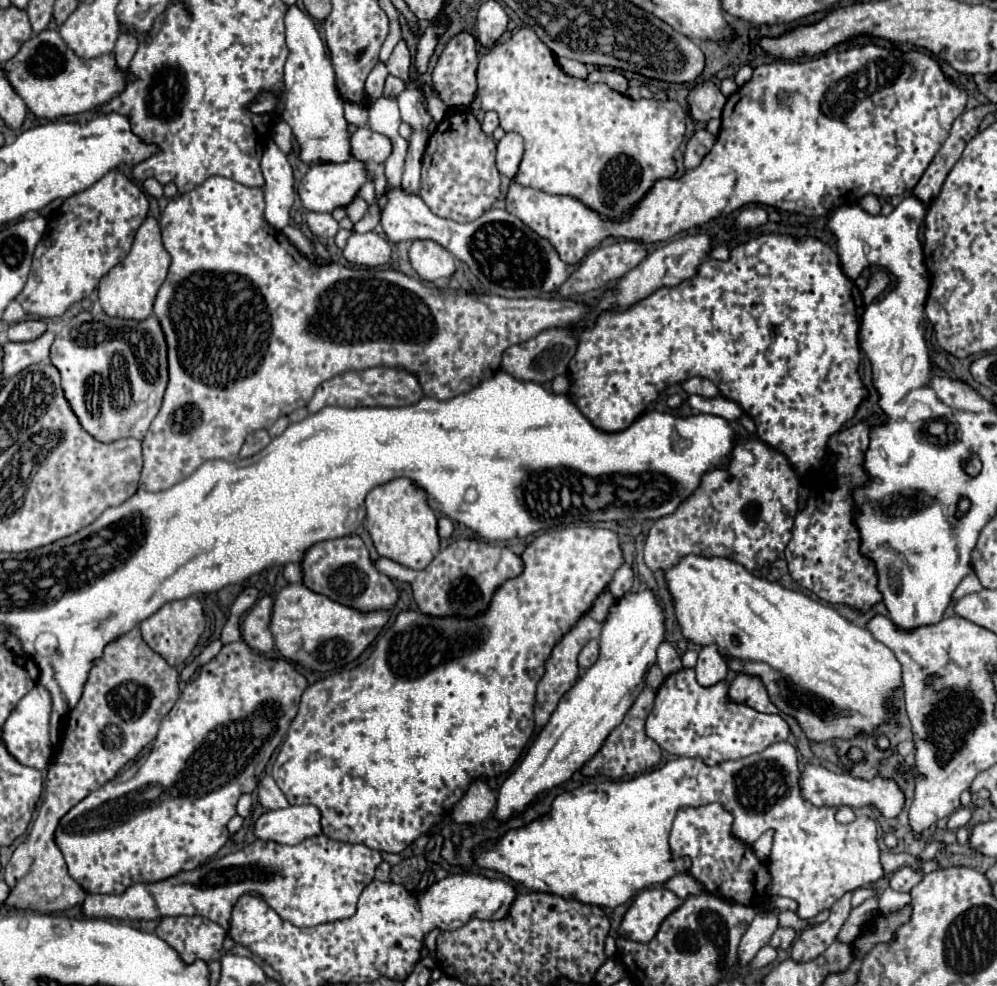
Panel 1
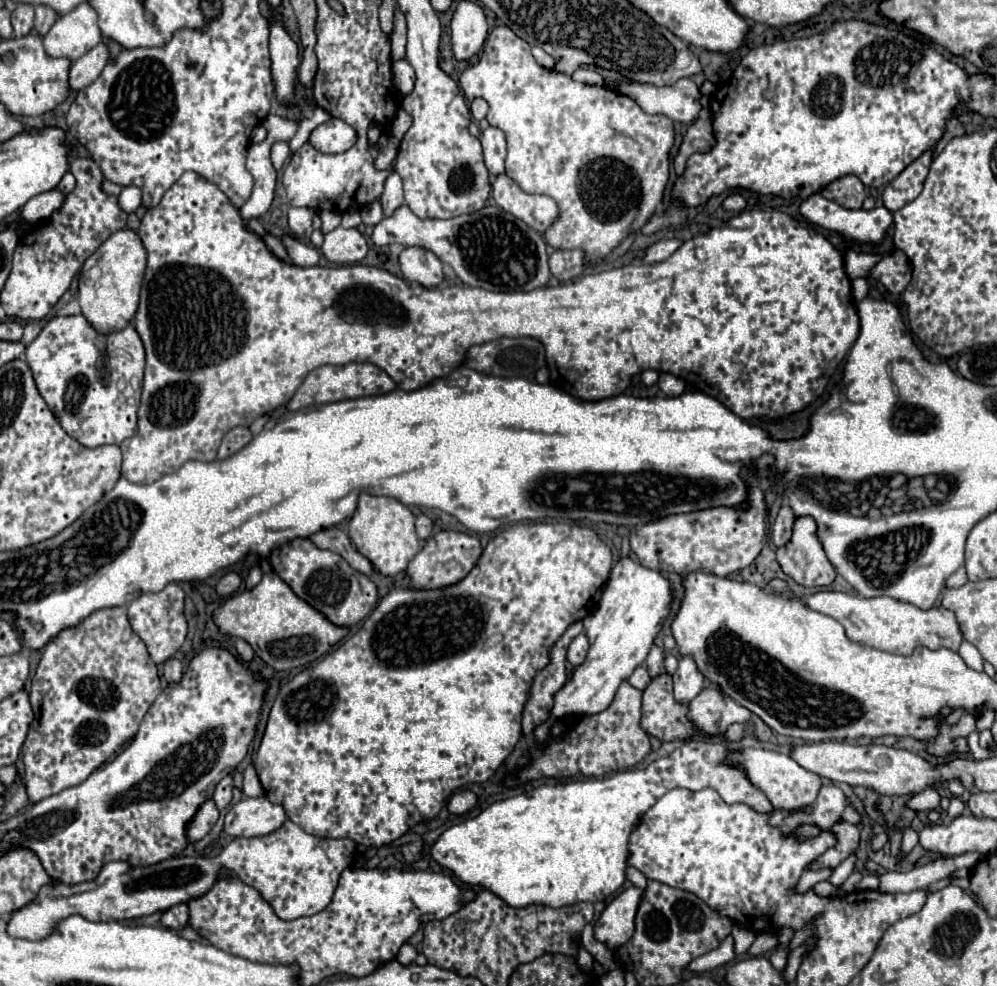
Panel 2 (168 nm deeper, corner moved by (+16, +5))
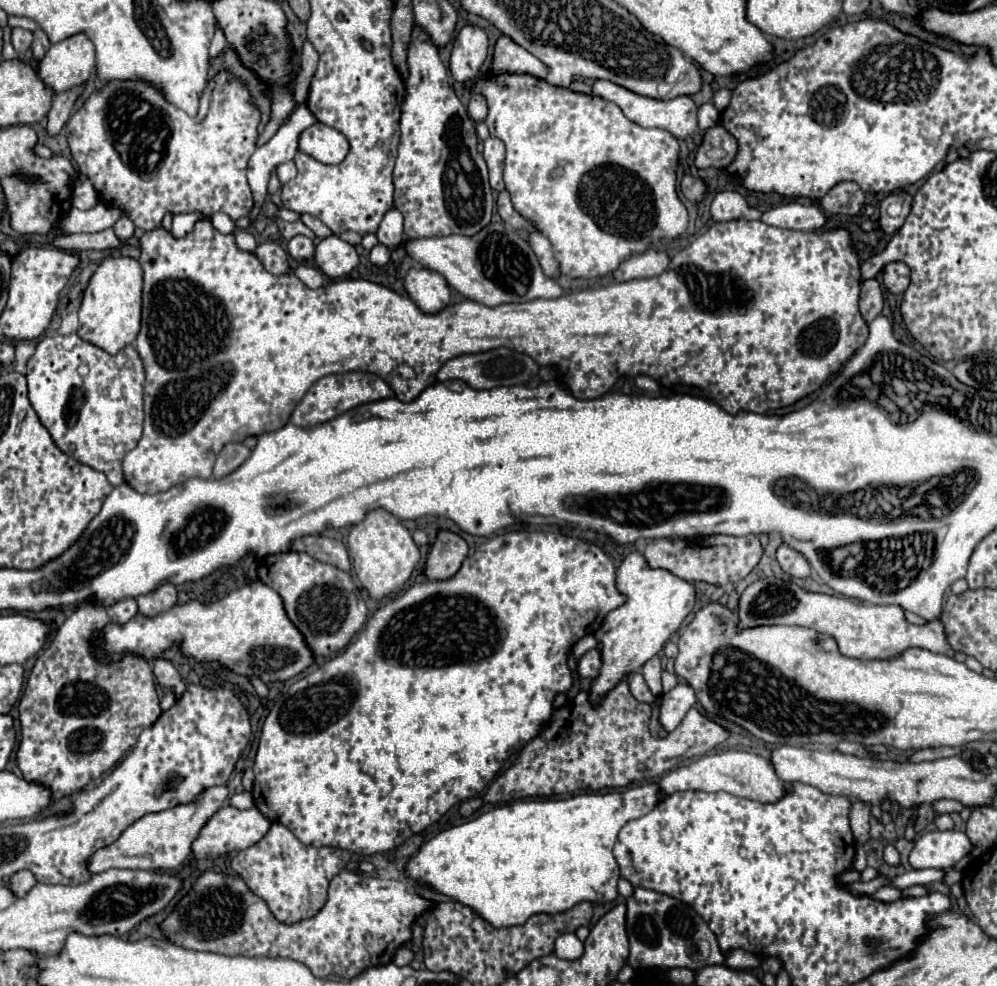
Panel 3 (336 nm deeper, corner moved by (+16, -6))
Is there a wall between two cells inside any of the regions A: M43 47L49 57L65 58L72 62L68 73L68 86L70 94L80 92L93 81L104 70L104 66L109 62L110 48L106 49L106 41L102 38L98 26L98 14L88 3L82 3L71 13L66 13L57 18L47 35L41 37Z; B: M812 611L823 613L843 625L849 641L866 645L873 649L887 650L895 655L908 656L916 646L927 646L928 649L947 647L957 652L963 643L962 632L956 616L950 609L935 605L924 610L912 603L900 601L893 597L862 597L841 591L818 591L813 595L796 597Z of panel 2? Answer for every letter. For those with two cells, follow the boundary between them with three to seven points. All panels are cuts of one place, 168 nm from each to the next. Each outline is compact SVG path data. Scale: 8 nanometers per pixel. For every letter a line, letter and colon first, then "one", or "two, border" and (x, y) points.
A: two, border (104, 41), (100, 41), (72, 62)
B: one

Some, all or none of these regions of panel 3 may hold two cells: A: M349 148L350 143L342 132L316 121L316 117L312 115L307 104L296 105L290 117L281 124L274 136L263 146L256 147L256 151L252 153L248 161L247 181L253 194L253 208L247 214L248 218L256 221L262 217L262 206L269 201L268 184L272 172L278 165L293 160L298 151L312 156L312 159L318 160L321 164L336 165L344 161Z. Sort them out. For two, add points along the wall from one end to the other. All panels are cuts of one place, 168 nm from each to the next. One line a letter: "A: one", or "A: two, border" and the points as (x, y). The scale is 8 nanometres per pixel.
A: two, border (317, 121), (300, 134), (297, 145), (299, 150)

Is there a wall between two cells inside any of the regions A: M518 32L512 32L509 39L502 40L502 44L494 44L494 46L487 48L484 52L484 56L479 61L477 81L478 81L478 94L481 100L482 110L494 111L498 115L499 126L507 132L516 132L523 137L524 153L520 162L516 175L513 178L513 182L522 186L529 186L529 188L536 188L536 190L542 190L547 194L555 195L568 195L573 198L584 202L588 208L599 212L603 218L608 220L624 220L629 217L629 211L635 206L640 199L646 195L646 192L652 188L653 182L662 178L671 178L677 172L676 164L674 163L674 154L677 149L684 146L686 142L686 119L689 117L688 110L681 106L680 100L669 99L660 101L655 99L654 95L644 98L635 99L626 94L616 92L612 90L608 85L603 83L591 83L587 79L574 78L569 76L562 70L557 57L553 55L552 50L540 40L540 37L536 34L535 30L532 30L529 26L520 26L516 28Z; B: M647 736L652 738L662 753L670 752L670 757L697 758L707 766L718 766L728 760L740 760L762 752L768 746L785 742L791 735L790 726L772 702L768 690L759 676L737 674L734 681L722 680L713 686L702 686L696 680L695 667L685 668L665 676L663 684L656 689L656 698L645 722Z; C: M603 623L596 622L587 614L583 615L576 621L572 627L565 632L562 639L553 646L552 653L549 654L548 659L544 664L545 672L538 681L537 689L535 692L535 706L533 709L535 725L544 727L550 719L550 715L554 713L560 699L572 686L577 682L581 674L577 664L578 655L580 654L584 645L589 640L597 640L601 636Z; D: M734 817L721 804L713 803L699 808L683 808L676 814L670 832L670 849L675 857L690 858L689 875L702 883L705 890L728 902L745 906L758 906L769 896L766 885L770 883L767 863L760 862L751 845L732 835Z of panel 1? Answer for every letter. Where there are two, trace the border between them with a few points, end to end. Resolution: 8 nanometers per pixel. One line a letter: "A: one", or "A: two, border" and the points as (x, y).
A: one
B: two, border (731, 683), (727, 687), (727, 693), (734, 700), (744, 701), (760, 711), (778, 713)
C: one
D: one

